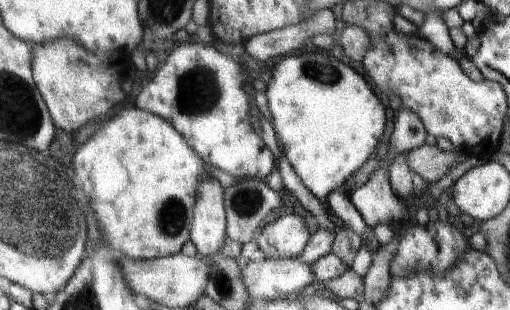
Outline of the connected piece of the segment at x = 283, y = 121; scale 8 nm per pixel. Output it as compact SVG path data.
M303 52L303 56L286 57L276 64L268 80L266 96L278 144L282 147L285 160L291 164L293 172L301 178L305 188L321 202L333 190L340 190L342 184L363 164L373 157L379 157L386 148L395 111L385 108L381 96L377 95L373 83L365 75L357 73L357 68L349 60L329 58L321 52Z

